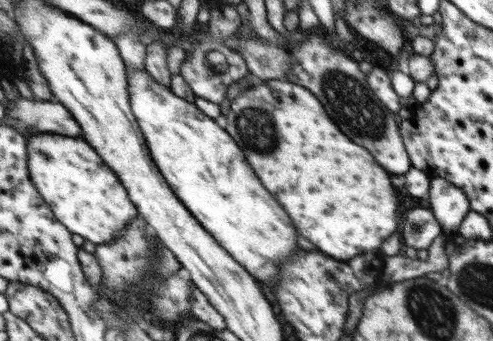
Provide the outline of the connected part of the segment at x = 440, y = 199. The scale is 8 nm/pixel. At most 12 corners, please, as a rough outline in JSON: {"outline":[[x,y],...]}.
{"outline":[[430,180],[430,209],[456,235],[471,210],[464,192]]}

